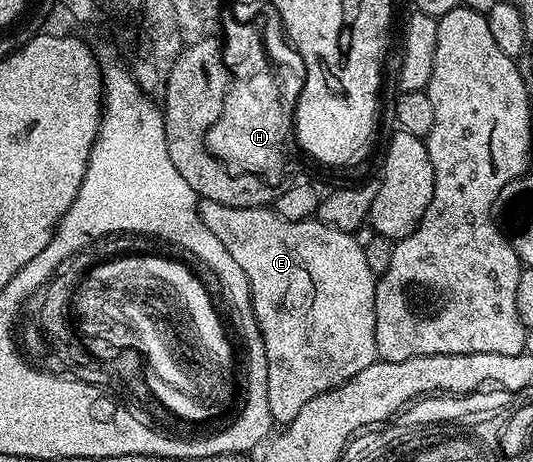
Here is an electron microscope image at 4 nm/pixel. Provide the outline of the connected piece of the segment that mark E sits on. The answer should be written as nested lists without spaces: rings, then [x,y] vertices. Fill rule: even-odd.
[[[201,200],[197,205],[197,213],[201,215],[201,224],[207,226],[207,230],[211,234],[215,234],[215,238],[219,242],[223,242],[225,255],[233,259],[235,266],[243,269],[243,274],[247,274],[247,282],[251,290],[251,306],[255,314],[255,322],[259,326],[259,334],[263,338],[261,348],[265,353],[263,375],[267,378],[267,406],[271,406],[271,414],[278,425],[284,426],[292,422],[295,414],[299,414],[299,410],[303,410],[303,406],[307,406],[307,402],[311,402],[311,398],[319,398],[319,394],[347,382],[347,378],[359,374],[359,370],[377,363],[379,359],[377,347],[375,346],[377,280],[367,267],[367,258],[365,257],[362,241],[360,239],[357,241],[358,237],[356,235],[335,230],[331,226],[322,224],[316,218],[300,220],[299,222],[287,222],[283,218],[279,218],[277,213],[269,206],[264,208],[232,208],[231,206],[223,206],[219,202]]]

